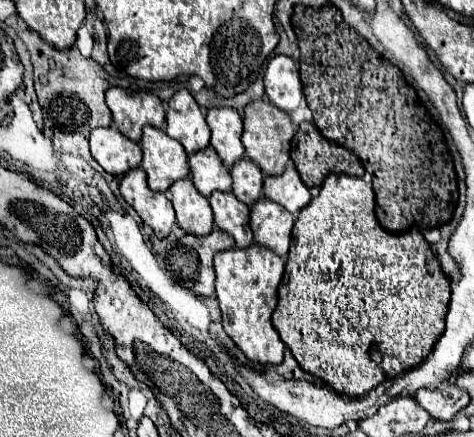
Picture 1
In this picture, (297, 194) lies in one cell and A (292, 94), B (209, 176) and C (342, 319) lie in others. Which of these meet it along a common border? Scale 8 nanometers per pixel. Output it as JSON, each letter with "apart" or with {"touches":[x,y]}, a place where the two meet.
{"A":"apart","B":"apart","C":{"touches":[303,206]}}

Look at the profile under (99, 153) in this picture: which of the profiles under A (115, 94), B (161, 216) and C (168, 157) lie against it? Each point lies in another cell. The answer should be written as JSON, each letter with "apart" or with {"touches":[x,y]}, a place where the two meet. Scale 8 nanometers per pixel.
{"A":{"touches":[124,134]},"B":{"touches":[129,170]},"C":{"touches":[141,153]}}

